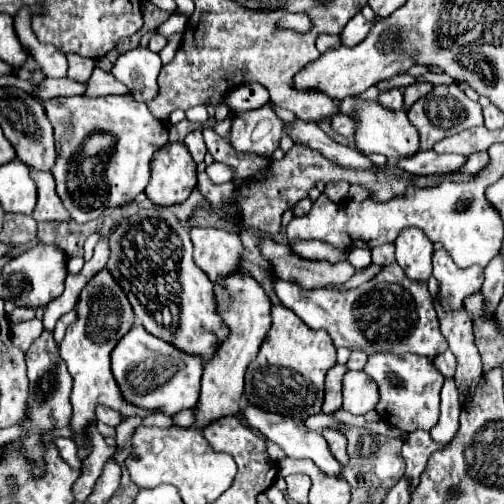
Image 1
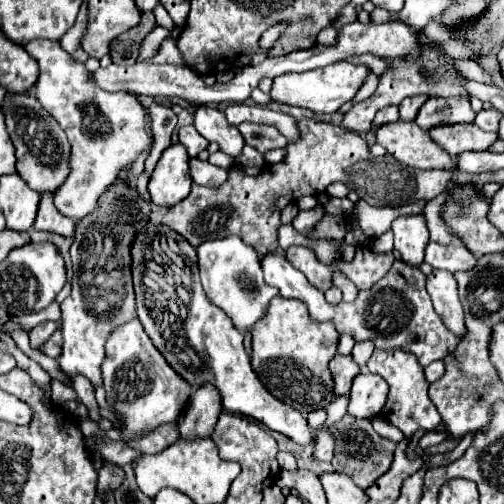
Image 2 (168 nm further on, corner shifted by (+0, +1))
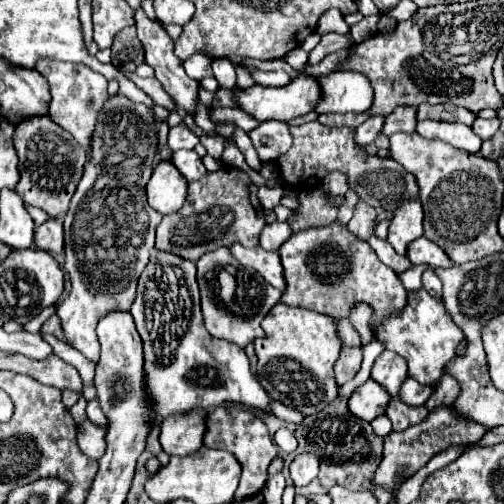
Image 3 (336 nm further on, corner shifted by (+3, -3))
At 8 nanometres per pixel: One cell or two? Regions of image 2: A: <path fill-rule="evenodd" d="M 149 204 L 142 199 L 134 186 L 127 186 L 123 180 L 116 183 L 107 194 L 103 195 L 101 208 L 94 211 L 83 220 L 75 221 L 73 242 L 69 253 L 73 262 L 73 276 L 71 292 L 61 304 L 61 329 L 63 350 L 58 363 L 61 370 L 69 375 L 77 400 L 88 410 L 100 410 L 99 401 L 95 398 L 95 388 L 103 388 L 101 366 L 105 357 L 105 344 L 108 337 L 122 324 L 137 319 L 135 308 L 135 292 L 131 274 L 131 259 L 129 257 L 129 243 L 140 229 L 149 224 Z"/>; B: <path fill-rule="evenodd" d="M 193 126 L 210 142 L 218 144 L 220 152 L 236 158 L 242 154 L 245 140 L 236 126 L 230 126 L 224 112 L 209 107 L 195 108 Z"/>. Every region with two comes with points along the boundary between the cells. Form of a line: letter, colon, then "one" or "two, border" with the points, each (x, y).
A: two, border (70, 378), (74, 375), (83, 375), (95, 387)
B: one

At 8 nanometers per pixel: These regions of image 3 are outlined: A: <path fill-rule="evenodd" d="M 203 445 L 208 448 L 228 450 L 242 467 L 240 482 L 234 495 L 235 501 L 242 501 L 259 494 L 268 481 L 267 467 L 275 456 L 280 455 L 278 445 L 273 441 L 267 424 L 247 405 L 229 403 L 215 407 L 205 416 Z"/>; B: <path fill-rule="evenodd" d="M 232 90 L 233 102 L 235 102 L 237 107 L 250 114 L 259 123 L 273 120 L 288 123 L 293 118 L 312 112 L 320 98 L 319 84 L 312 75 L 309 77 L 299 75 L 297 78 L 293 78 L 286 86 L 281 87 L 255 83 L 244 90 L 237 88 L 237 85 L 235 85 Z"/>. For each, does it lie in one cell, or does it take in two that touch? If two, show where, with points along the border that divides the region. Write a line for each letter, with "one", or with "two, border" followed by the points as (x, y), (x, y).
A: one
B: one

